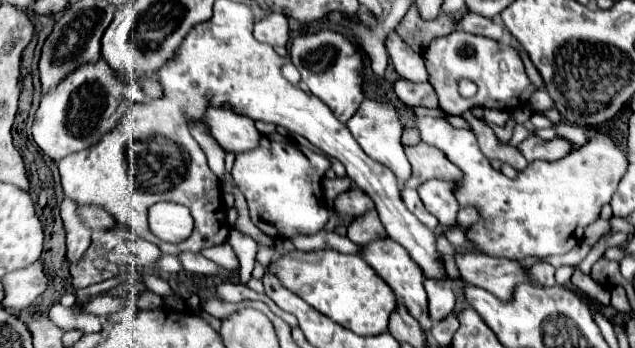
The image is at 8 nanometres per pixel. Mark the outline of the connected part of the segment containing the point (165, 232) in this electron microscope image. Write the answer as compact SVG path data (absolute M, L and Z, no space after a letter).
M158 202L148 211L151 233L167 243L183 243L193 231L193 217L185 205Z

